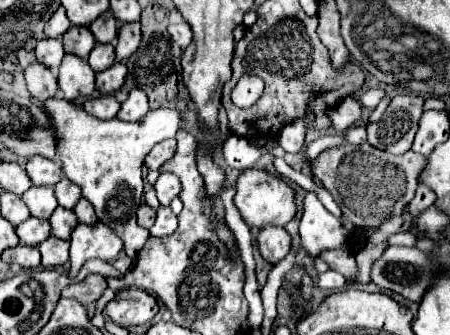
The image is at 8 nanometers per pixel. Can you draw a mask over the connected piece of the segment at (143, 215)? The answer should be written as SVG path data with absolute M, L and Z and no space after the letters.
M141 204L139 210L137 210L137 222L143 228L151 228L153 222L155 222L155 210L151 206L147 206L147 204Z

